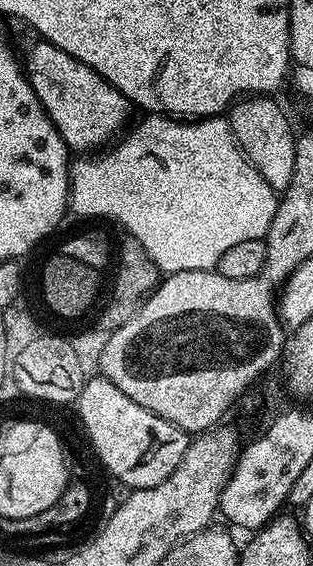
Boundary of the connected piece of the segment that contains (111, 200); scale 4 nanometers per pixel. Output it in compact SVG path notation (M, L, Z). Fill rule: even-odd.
M149 114L142 118L145 118L142 122L134 121L112 148L96 156L78 157L81 159L70 165L72 213L74 210L81 218L110 218L118 222L128 237L143 246L165 276L214 269L227 248L243 240L265 237L277 211L278 195L245 159L224 117L178 120L173 116Z

